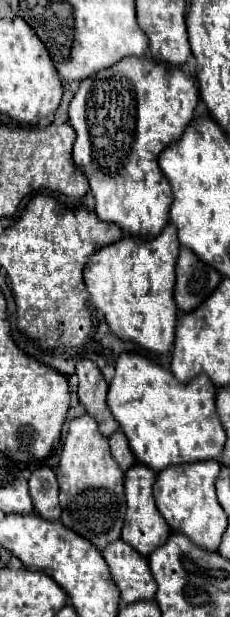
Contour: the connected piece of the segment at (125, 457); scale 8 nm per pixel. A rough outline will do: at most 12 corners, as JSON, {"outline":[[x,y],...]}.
{"outline":[[122,430],[110,436],[110,450],[126,472],[134,454]]}

